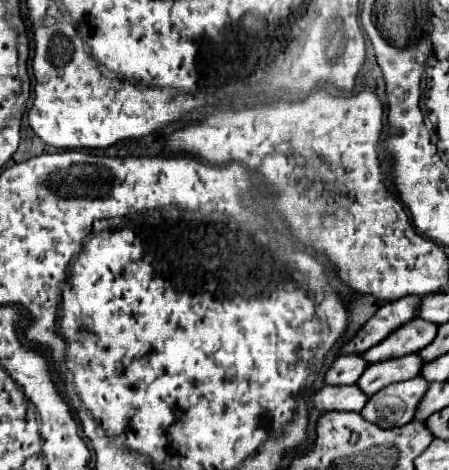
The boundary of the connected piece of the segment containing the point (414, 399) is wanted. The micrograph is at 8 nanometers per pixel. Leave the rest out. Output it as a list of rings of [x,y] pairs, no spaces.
[[[411,378],[409,382],[389,384],[373,398],[367,400],[363,410],[359,412],[365,420],[377,424],[379,428],[395,428],[413,420],[415,408],[425,394],[429,384],[423,378]]]

